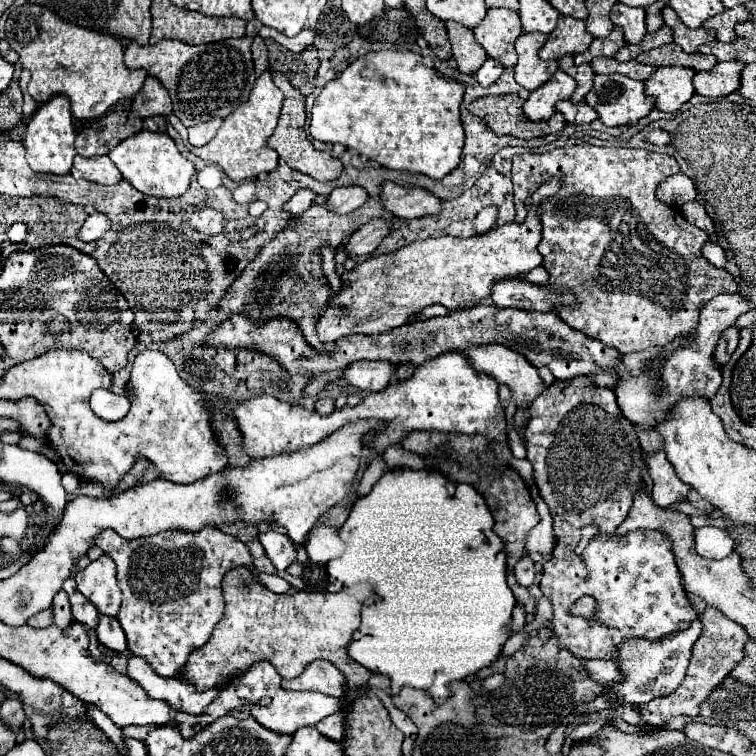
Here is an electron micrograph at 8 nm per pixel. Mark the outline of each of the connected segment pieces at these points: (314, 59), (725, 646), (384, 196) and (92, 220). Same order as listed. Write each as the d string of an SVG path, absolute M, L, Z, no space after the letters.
M265 39L265 45L269 49L269 71L279 71L287 75L287 79L303 93L309 95L313 91L315 73L319 67L319 57L315 47L307 47L301 53L291 53L283 49L273 39Z
M705 607L705 611L701 613L701 619L703 619L703 635L699 635L699 639L695 641L695 647L691 649L689 667L687 667L687 673L685 673L679 689L669 697L653 699L641 707L639 717L655 727L665 725L671 717L677 717L677 715L697 717L699 705L735 669L735 665L745 655L743 653L745 643L751 641L751 635L747 635L747 631L743 631L743 627L739 627L739 623L731 623L731 619L727 619L723 613L715 611L715 607Z
M391 181L381 183L381 205L391 215L403 219L419 219L441 211L441 201L419 187L399 187Z
M93 213L85 219L81 231L79 231L79 239L83 241L97 241L101 239L105 233L109 231L109 219L103 213Z

